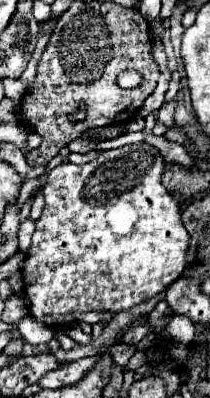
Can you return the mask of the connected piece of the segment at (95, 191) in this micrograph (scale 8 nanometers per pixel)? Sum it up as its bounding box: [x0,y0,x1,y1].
[22,144,190,326]

